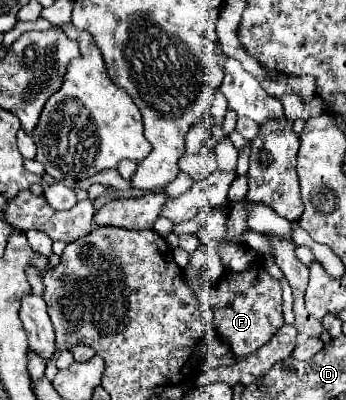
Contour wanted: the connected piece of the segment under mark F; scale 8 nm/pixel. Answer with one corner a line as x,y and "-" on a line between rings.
255,259
245,273
223,275
211,295
211,309
215,313
219,337
227,341
231,351
239,357
251,355
253,351
263,347
275,335
275,331
285,325
281,311
281,285
263,269
259,259

